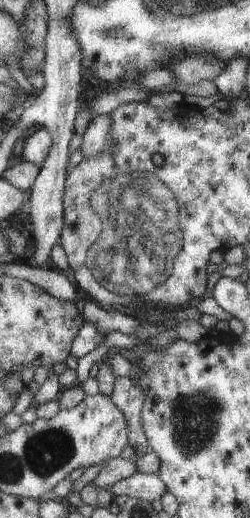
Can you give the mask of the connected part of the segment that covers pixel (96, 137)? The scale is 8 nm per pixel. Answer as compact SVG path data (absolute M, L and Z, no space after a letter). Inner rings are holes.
M108 114L94 115L83 133L81 153L84 158L97 156L112 143L111 117Z

